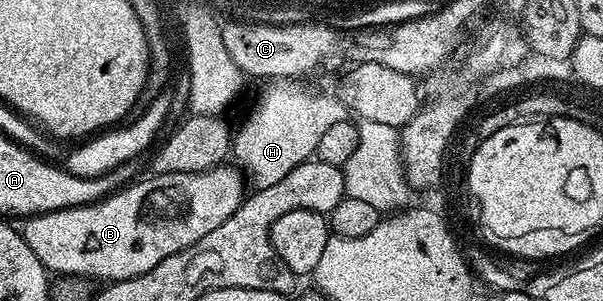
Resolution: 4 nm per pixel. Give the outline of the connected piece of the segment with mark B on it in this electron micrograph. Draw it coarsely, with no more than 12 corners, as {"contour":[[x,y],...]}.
{"contour":[[240,167],[158,172],[30,216],[46,270],[147,274],[235,214]]}

